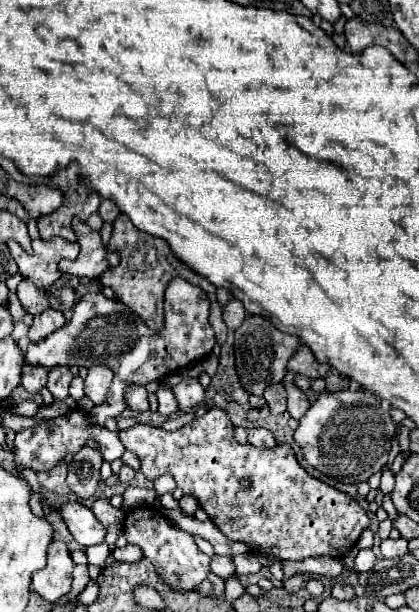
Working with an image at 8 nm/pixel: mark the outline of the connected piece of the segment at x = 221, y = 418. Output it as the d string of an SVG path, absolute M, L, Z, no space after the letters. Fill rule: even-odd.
M210 409L206 415L196 417L192 423L184 425L178 431L164 431L160 427L140 425L118 433L122 445L132 451L142 465L142 473L146 479L154 481L156 477L170 473L178 487L188 495L194 495L200 507L210 515L218 529L230 539L248 545L256 553L272 555L282 561L302 561L306 557L344 557L348 549L352 549L364 529L370 527L370 517L366 509L350 495L340 493L338 489L310 477L294 457L294 451L288 445L278 445L274 449L256 449L252 445L240 445L234 439L234 425L230 417L220 409ZM250 477L252 489L242 491L240 479Z

